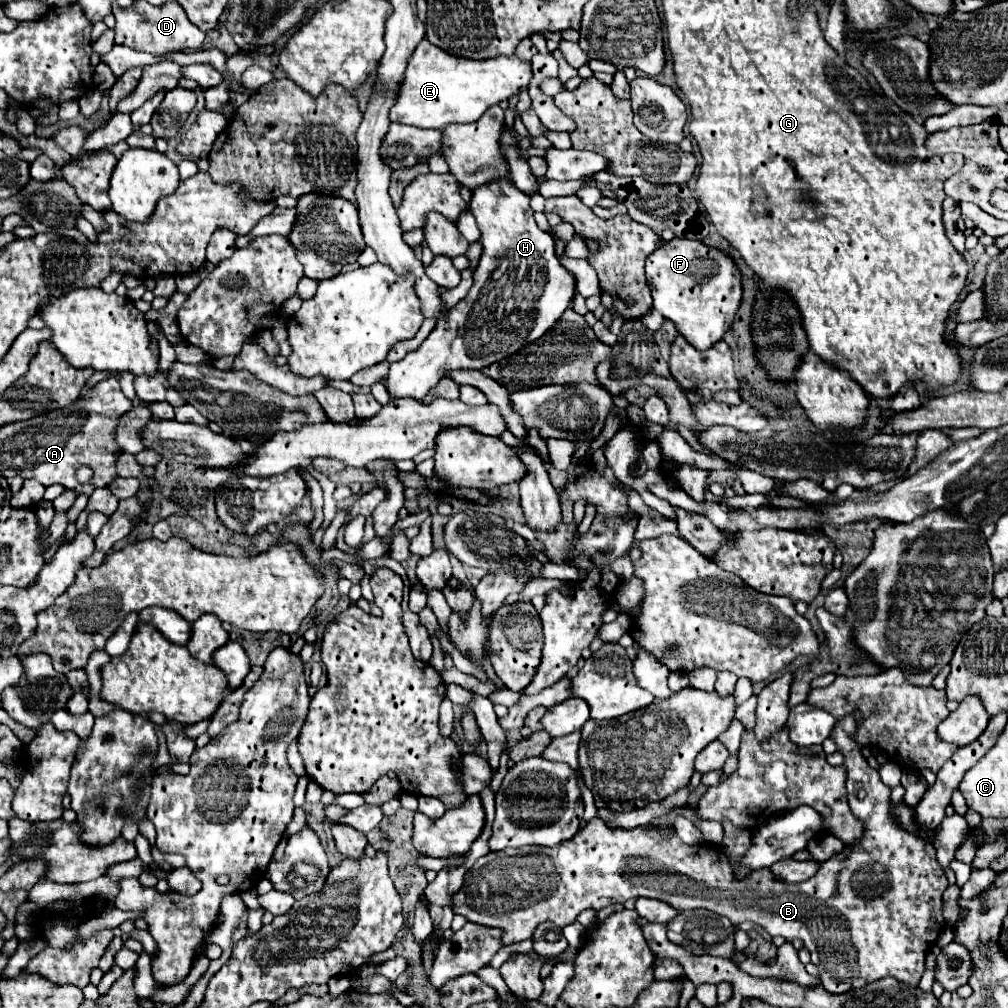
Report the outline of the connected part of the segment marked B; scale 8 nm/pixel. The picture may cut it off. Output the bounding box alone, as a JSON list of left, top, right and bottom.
[452,714,948,994]

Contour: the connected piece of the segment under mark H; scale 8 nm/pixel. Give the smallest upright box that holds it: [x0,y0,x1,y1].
[384,176,576,400]

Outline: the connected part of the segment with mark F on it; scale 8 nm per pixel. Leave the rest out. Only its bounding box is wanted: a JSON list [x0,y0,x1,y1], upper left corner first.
[646,238,742,350]

